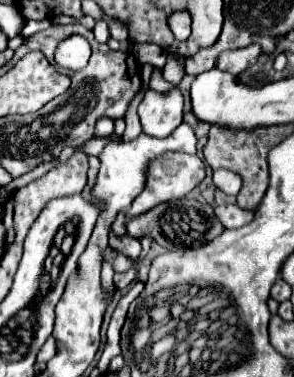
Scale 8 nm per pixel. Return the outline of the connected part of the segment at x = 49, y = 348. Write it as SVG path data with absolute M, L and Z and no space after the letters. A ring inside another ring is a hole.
M49 337L49 339L47 339L47 343L43 345L43 349L39 351L37 361L49 361L55 353L57 353L57 341L55 341L53 337Z

